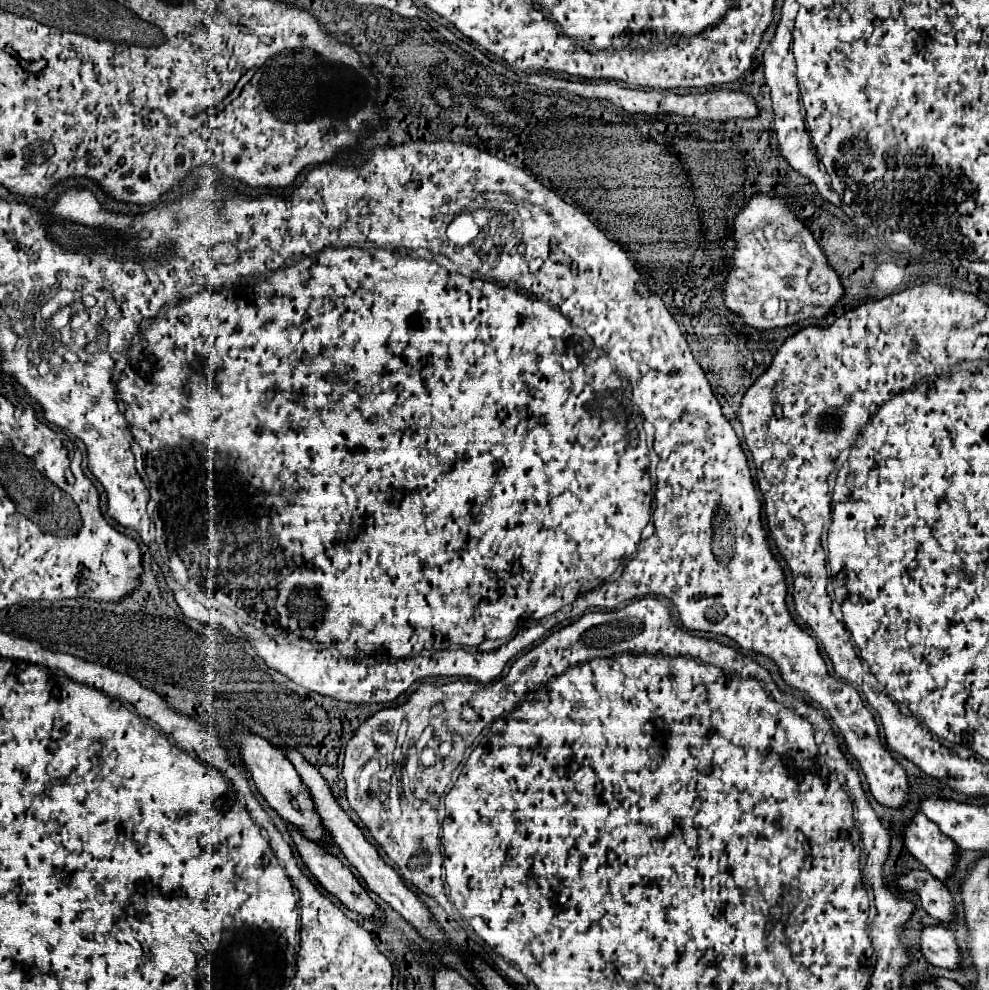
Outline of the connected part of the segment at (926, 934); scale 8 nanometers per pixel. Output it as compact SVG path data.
M926 926L922 930L922 952L928 962L946 970L962 970L962 952L950 930L944 926Z

